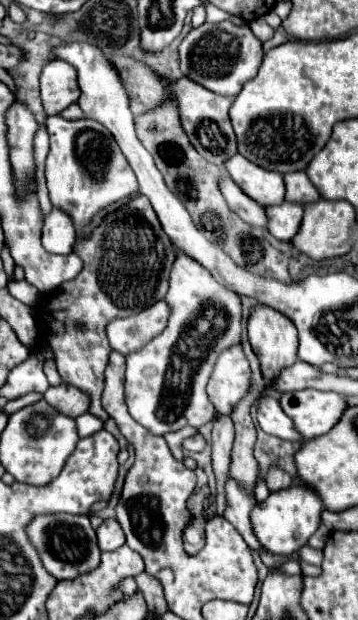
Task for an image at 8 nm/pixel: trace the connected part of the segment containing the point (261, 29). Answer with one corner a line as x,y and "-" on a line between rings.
264,19
252,21
252,23
250,23
250,29
252,29
252,33
254,33
260,41
268,41
268,39
272,39
272,35
274,35
274,29
272,29

